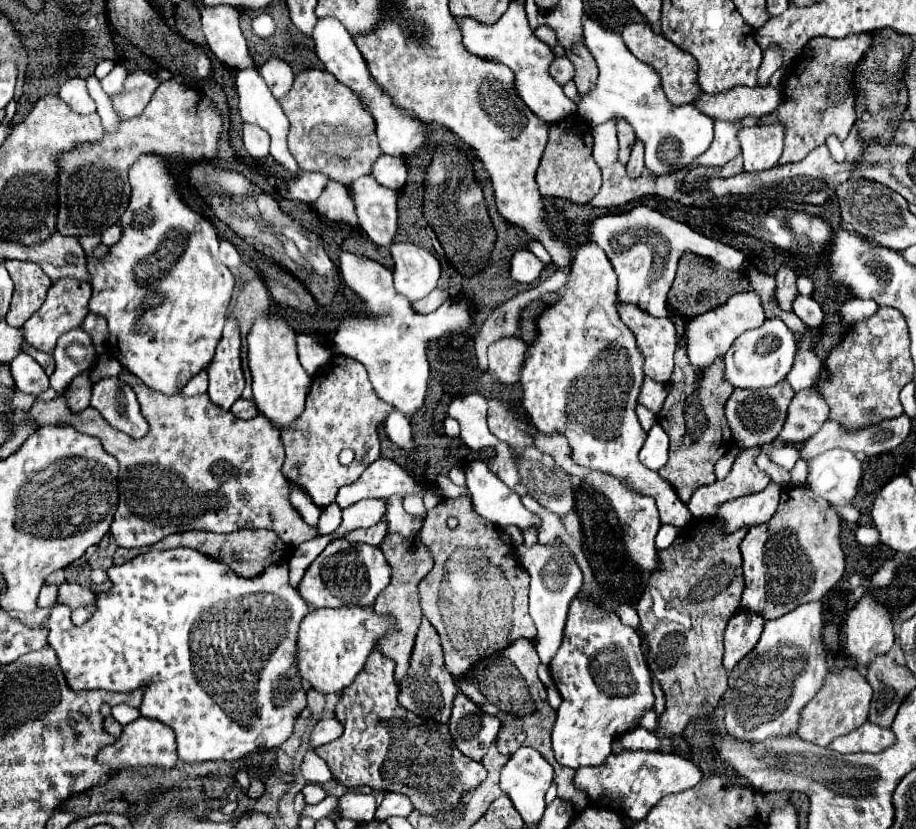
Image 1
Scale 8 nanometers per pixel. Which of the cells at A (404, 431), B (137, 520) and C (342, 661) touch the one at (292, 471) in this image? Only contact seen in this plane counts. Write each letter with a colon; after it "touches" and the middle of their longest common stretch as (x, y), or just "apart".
A: touches (385, 414)
B: touches (284, 458)
C: apart

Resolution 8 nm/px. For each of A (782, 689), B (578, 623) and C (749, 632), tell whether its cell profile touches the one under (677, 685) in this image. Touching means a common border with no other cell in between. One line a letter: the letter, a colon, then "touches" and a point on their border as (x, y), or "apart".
A: touches (726, 688)
B: touches (647, 666)
C: touches (723, 643)

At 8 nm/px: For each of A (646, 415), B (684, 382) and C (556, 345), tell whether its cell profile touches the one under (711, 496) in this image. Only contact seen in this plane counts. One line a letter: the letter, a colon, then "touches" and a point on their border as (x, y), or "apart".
A: apart
B: touches (701, 487)
C: touches (691, 513)

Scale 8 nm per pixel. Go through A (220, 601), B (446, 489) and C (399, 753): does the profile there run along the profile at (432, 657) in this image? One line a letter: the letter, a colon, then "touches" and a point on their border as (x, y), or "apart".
A: apart
B: apart
C: touches (413, 711)

